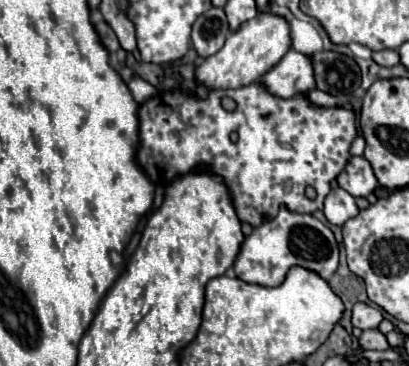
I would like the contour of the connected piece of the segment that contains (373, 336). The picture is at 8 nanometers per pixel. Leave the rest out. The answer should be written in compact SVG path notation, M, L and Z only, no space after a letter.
M364 330L358 342L368 350L388 350L388 340L380 330Z

